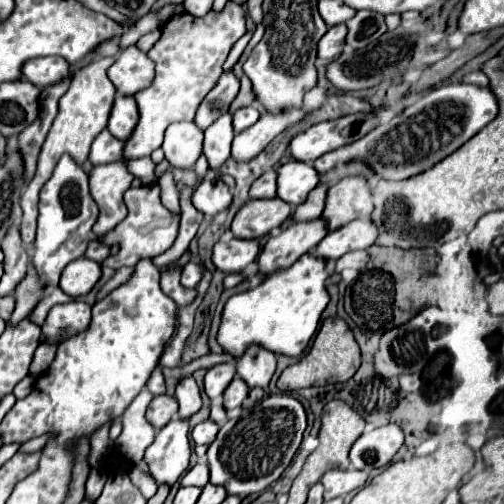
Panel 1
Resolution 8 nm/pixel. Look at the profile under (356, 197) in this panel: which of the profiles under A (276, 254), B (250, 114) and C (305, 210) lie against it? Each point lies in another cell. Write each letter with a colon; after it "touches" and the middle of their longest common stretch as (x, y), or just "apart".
A: touches (326, 222)
B: apart
C: touches (325, 200)

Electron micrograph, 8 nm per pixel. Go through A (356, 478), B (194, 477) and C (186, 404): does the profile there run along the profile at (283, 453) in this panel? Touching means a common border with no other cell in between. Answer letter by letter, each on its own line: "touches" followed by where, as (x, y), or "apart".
A: apart
B: touches (208, 472)
C: apart

